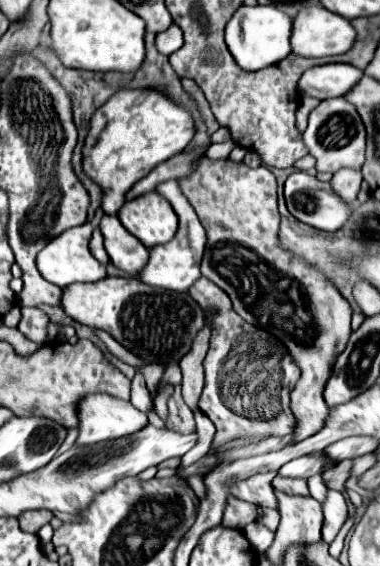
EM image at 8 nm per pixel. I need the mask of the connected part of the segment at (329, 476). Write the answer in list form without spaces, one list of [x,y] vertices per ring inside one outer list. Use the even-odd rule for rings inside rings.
[[[311,454],[311,456],[321,456],[323,458],[323,472],[321,472],[321,478],[325,482],[325,486],[329,486],[331,490],[339,490],[343,492],[343,484],[345,480],[349,478],[349,468],[351,468],[351,460],[333,460],[333,458],[327,458],[325,454]]]

